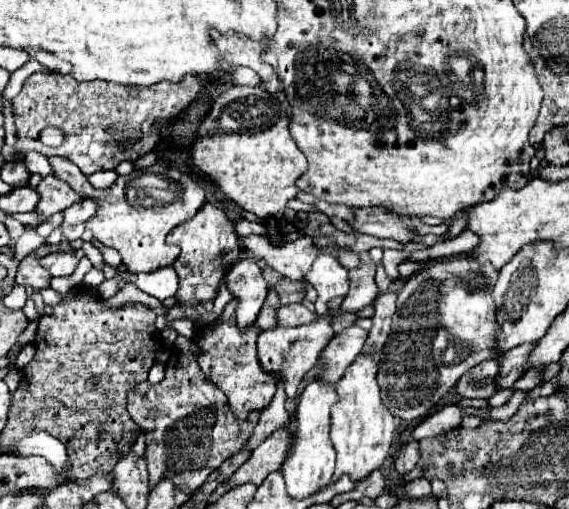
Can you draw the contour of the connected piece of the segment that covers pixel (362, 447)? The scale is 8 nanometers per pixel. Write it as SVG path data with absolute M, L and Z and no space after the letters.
M361 353L335 385L339 401L331 407L331 441L337 451L337 477L333 481L337 481L341 475L349 475L351 481L363 481L375 469L381 469L389 455L395 419L391 419L387 409L383 409L375 373L377 361L371 355Z

